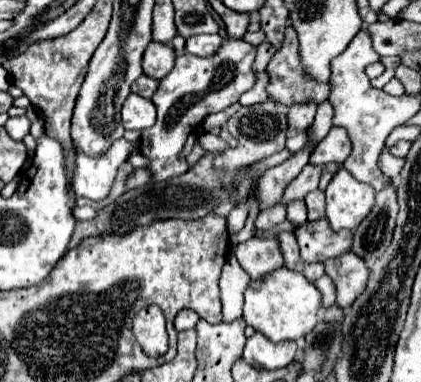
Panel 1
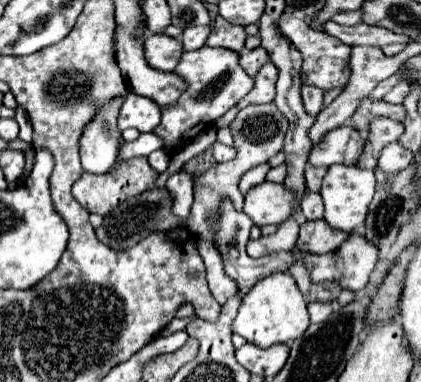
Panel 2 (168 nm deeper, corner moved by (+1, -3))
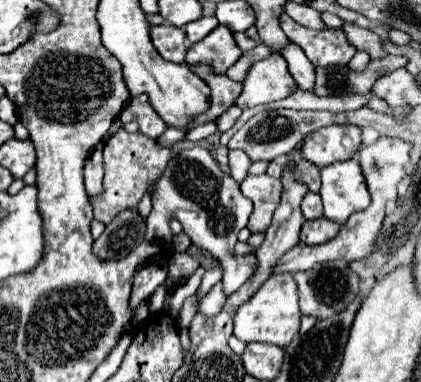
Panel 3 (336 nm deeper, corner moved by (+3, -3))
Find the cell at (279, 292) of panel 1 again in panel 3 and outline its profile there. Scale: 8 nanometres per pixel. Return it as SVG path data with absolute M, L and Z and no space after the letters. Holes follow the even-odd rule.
M273 274L263 282L259 292L241 304L233 316L233 334L243 342L265 342L285 348L297 334L301 310L297 302L297 284L291 274Z

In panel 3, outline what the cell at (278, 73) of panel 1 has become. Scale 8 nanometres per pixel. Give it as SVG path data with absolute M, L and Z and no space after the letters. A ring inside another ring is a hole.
M285 12L279 20L287 38L305 52L305 56L311 60L313 66L321 66L321 68L345 66L357 52L353 46L349 46L343 30L335 30L335 32L309 30L299 26Z

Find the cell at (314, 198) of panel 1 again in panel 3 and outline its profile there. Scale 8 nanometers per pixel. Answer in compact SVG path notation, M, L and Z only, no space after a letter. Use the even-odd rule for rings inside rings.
M307 192L303 202L301 202L301 210L303 210L303 216L307 220L315 220L315 218L321 218L323 216L323 204L321 204L321 196L319 194L313 194L313 192Z

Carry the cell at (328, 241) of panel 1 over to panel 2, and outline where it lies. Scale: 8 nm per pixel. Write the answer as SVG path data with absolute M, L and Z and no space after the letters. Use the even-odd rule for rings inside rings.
M307 220L301 224L297 248L305 252L313 252L313 254L333 252L341 246L345 236L347 232L331 228L325 220L313 220L313 222Z

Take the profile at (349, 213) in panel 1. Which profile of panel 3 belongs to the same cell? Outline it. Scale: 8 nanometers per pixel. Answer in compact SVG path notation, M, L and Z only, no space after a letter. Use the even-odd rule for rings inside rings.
M347 160L347 162L335 162L325 168L321 168L321 190L319 190L325 206L325 218L337 220L339 224L345 224L347 218L359 210L365 210L371 202L371 196L367 192L367 182L363 180L363 170L359 168L359 162Z

